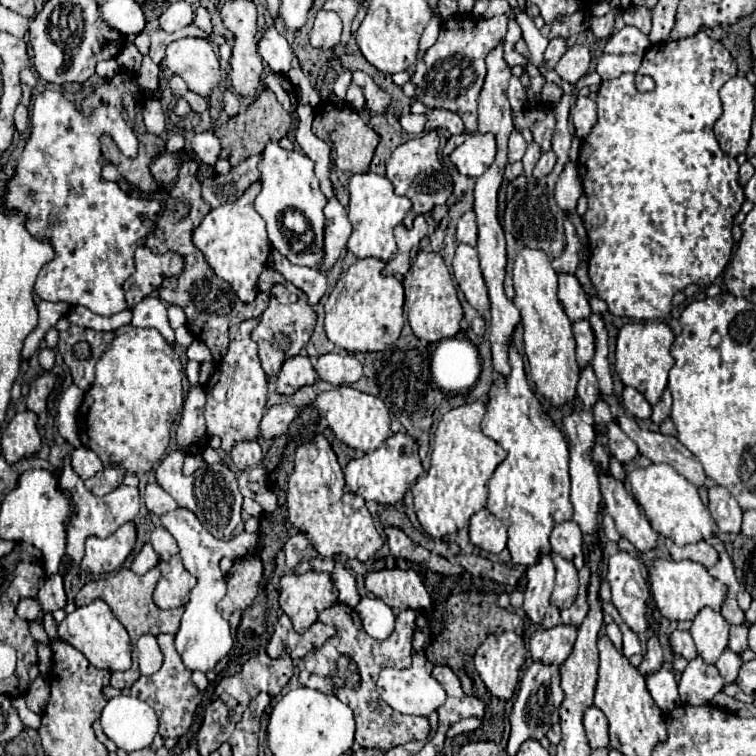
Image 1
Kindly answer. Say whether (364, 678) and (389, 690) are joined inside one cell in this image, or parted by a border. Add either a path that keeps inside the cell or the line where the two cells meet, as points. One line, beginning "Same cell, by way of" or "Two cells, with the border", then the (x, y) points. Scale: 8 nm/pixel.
Two cells, with the border (411, 666), (408, 669), (385, 667), (379, 673), (376, 682), (377, 693), (379, 693), (381, 699), (389, 707), (392, 707), (399, 713), (428, 717)

